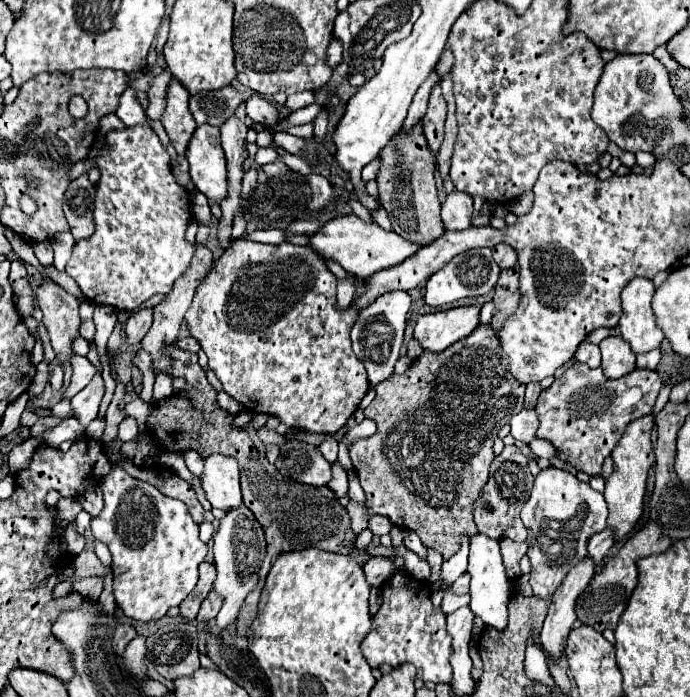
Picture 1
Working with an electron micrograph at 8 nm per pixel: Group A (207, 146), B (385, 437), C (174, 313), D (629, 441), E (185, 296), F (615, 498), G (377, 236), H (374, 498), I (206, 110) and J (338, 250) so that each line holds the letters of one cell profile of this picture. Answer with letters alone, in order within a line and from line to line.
A
B H
C E
D F
G J
I

